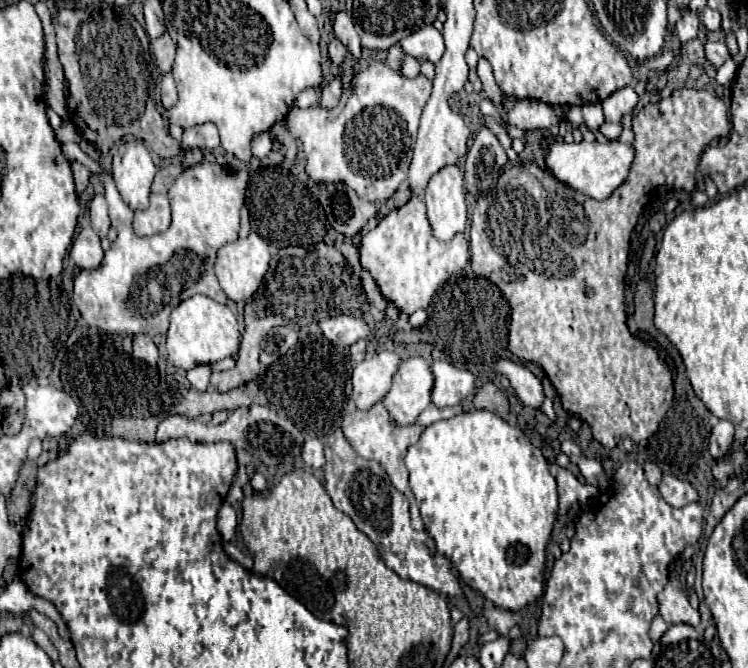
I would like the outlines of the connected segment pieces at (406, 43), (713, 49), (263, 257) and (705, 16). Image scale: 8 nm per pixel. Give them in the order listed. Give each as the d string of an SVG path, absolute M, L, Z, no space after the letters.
M426 26L414 34L410 34L408 38L404 38L400 42L400 46L404 48L406 54L418 58L420 62L430 60L430 62L438 62L444 54L444 40L442 40L442 32L436 30L434 26Z
M708 40L704 44L704 56L706 56L706 62L718 70L730 58L730 52L722 40Z
M250 232L246 238L238 238L236 242L224 244L218 250L214 274L216 274L222 290L226 292L226 296L234 302L242 302L242 300L248 300L258 290L258 286L268 270L268 262L270 262L268 244L256 232Z
M704 8L704 12L700 14L700 22L710 30L710 32L718 32L718 30L722 30L722 26L720 26L720 14L716 12L716 10L712 10L712 8Z

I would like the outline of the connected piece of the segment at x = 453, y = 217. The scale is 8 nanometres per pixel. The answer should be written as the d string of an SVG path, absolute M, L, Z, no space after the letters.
M444 166L436 172L426 188L428 220L436 238L448 240L466 228L466 196L458 166Z

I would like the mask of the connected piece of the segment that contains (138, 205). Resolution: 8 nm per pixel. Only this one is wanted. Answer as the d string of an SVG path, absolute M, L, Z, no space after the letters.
M138 138L126 140L118 148L112 160L112 174L122 200L132 210L146 210L156 166Z

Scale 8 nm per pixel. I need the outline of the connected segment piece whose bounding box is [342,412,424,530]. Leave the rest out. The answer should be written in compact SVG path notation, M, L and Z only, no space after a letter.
M352 412L344 418L342 422L342 432L346 436L346 440L352 444L352 448L356 450L358 456L366 458L366 460L376 460L384 472L390 476L392 480L392 486L396 490L400 490L408 502L410 502L410 510L412 510L412 520L416 522L416 530L424 530L424 522L420 518L420 510L418 510L418 504L416 504L416 498L408 486L408 470L404 466L404 456L406 456L406 450L408 446L416 444L420 434L422 434L422 426L420 424L414 424L414 426L406 426L406 428L398 428L390 422L390 416L388 412Z

